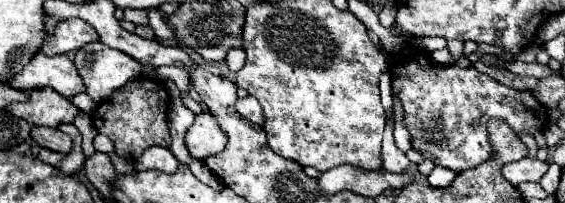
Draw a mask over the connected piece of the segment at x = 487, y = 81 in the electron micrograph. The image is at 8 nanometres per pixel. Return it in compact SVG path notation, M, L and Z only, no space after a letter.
M407 48L393 60L393 94L401 98L405 110L405 126L411 132L411 144L425 158L455 172L471 170L495 156L495 148L489 142L487 122L491 118L505 120L511 130L521 136L523 132L535 134L547 126L547 110L533 96L509 88L495 78L477 72L473 66L459 68L457 64L435 64L427 52Z

